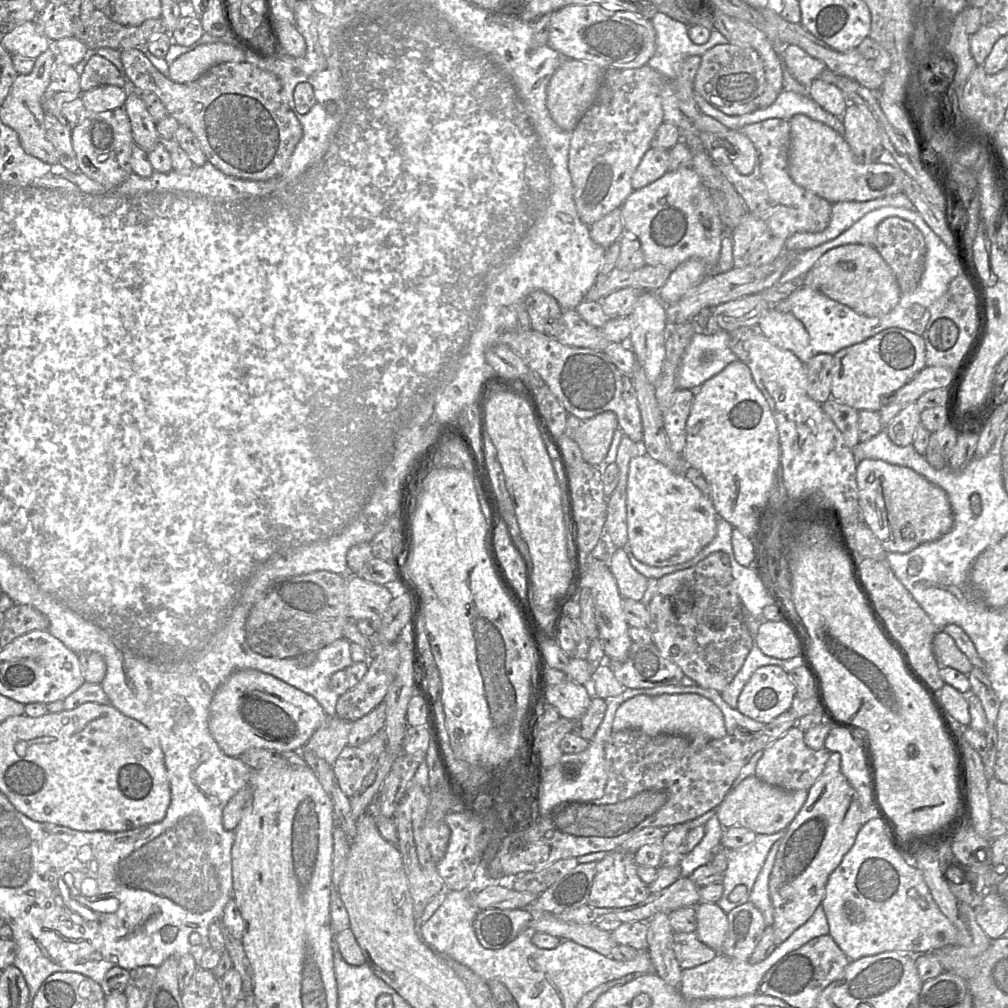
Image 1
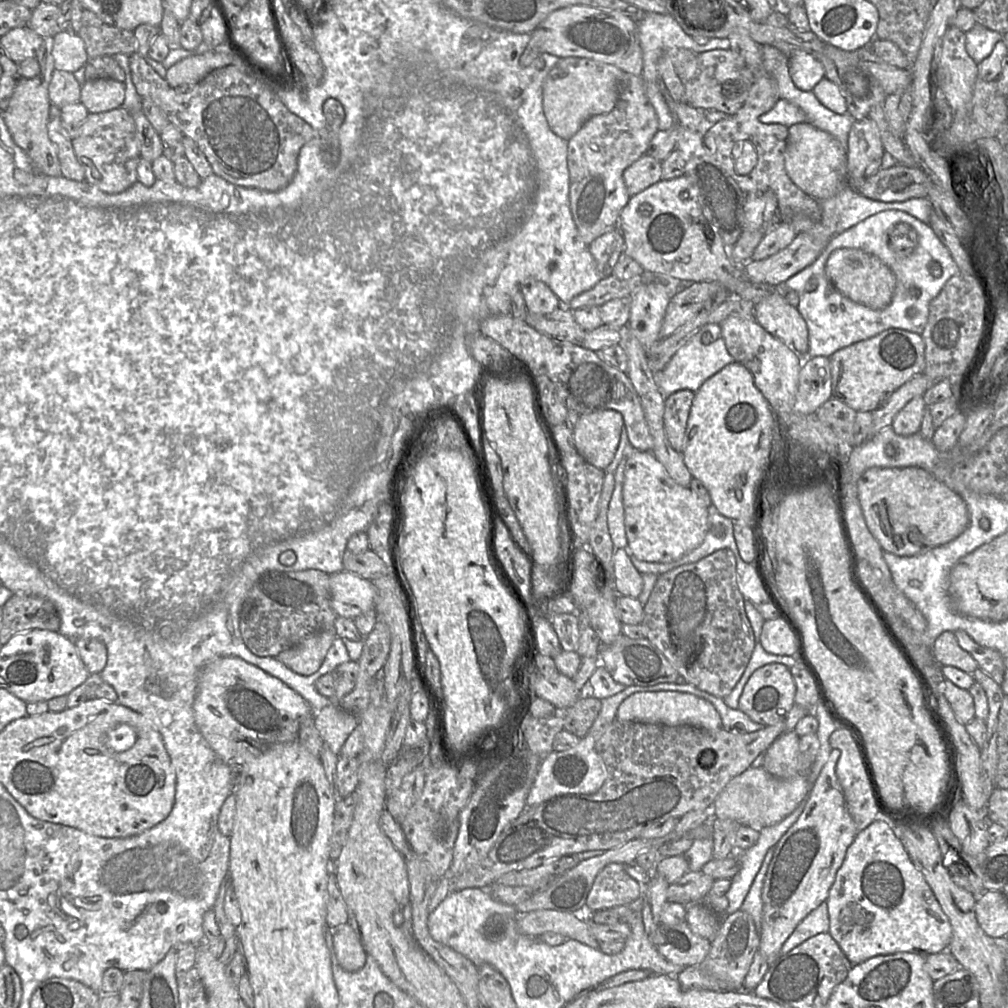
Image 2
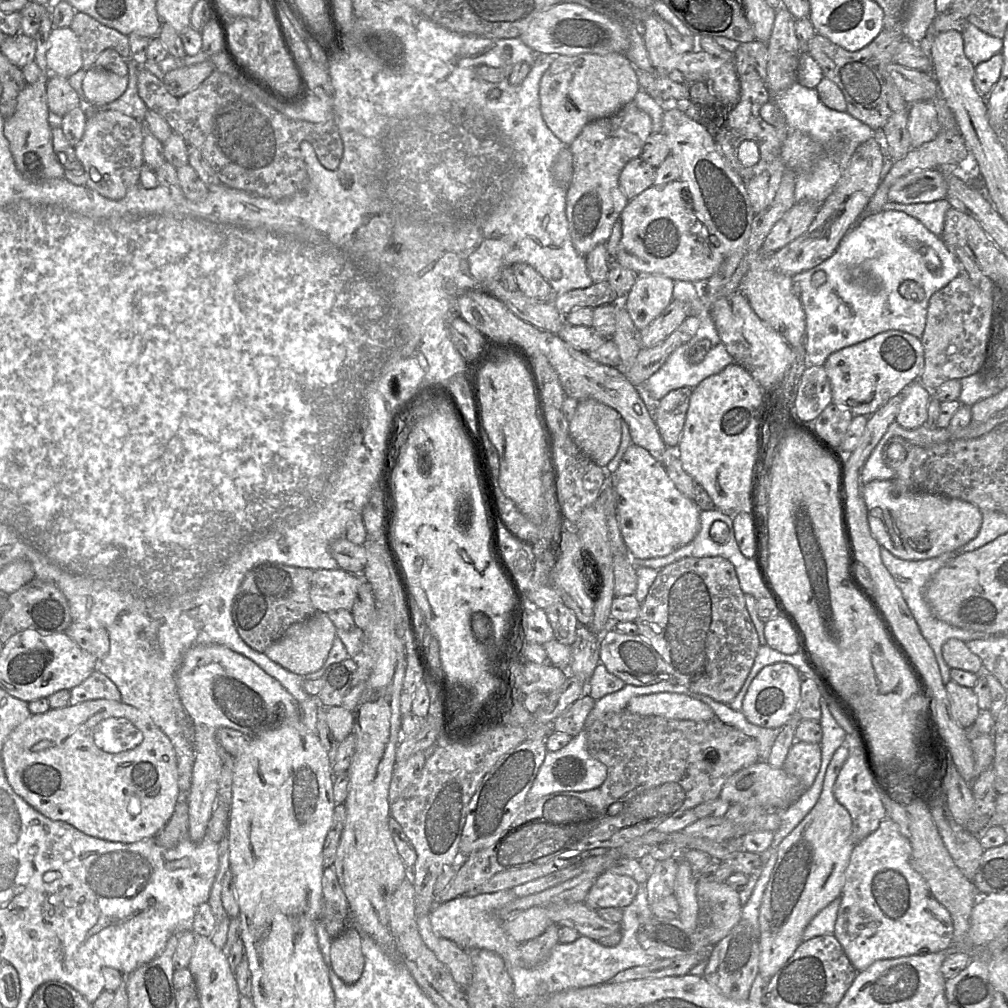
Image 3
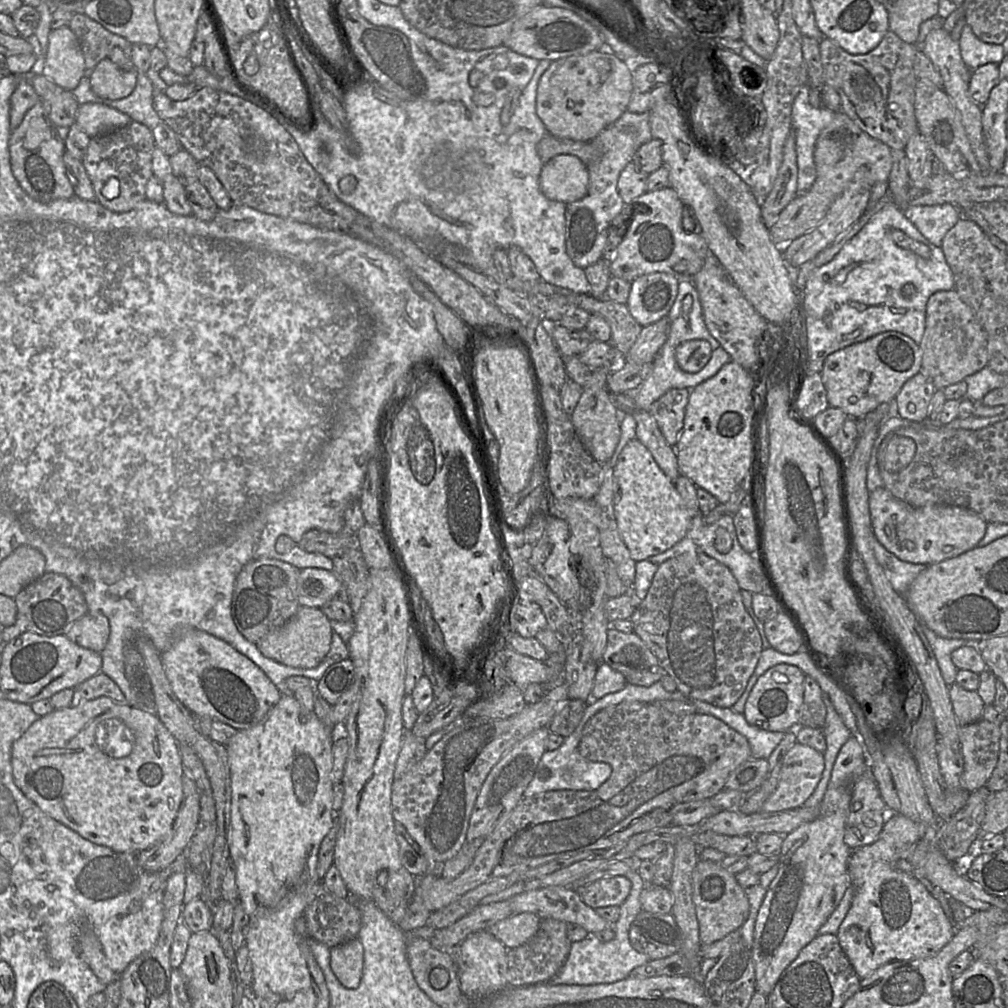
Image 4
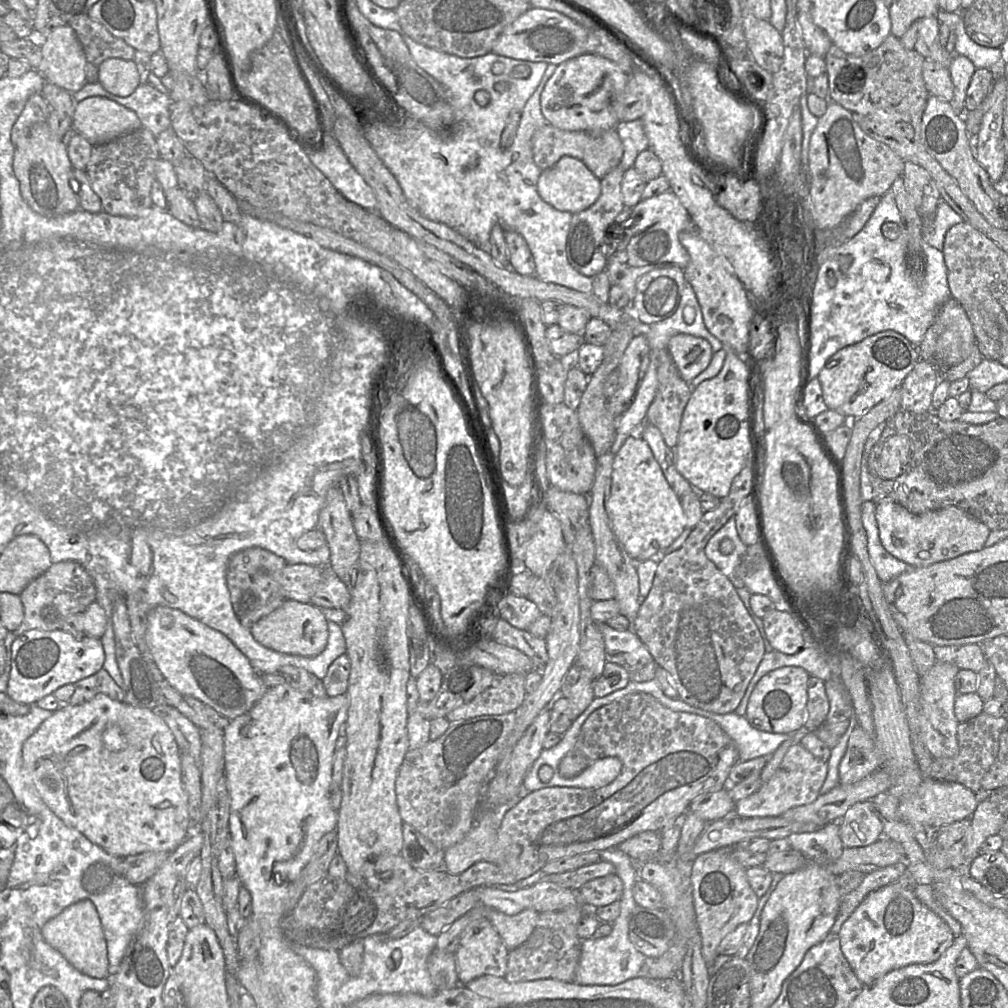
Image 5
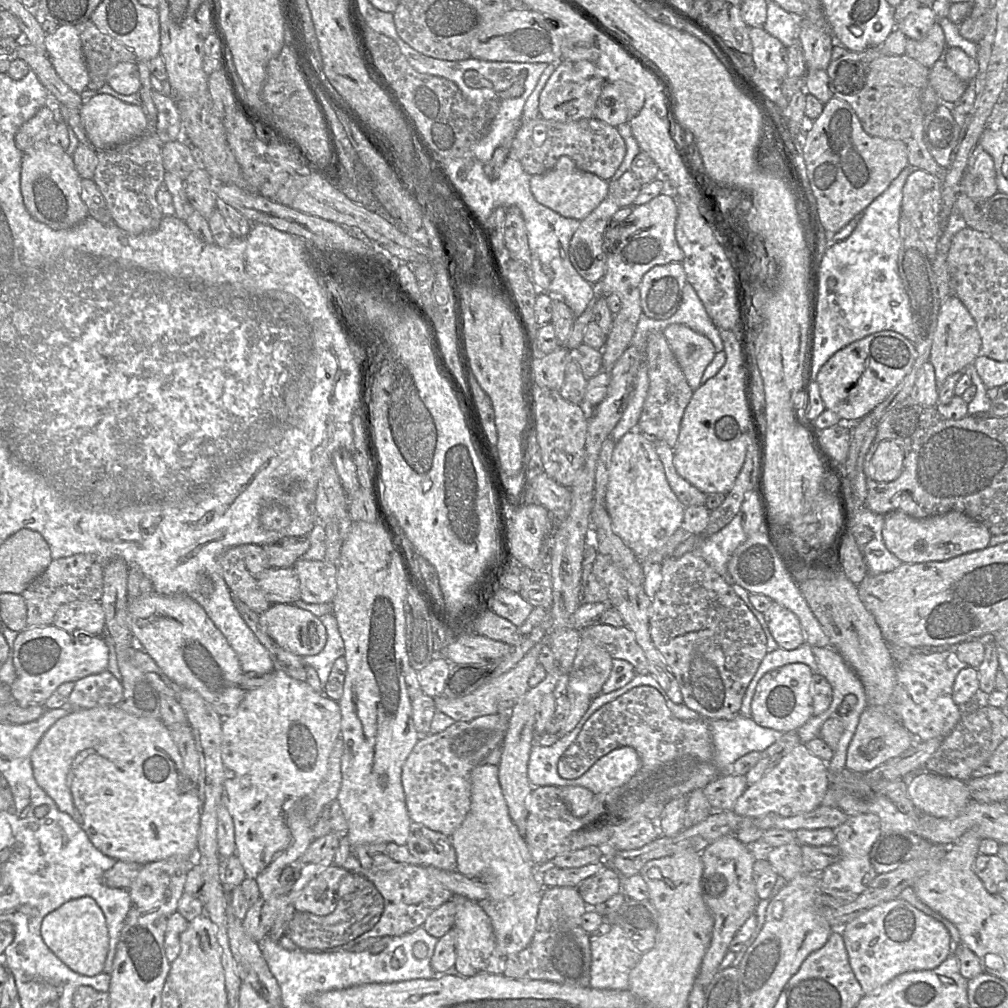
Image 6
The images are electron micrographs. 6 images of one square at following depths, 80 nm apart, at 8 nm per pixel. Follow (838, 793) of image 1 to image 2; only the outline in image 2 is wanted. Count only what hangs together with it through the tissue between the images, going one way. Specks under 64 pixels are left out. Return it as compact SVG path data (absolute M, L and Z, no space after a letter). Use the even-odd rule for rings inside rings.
M832 749L806 799L803 812L775 846L763 887L762 929L758 950L769 964L779 957L782 946L796 927L827 900L836 873L858 834L836 775L840 756L841 751Z

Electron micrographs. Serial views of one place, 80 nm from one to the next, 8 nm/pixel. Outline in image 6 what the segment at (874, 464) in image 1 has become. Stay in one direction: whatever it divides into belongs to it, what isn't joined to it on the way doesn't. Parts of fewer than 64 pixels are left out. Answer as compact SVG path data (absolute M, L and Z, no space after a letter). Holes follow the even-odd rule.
M894 511L884 516L882 538L886 548L902 563L944 561L956 556L982 550L989 545L989 529L960 511L950 511L928 518L914 518Z

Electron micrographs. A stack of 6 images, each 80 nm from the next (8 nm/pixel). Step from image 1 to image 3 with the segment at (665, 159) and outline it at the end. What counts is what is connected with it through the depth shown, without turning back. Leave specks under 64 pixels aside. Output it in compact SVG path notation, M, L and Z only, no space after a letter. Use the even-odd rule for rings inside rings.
M641 156L625 165L619 177L619 185L629 201L654 185L656 169Z

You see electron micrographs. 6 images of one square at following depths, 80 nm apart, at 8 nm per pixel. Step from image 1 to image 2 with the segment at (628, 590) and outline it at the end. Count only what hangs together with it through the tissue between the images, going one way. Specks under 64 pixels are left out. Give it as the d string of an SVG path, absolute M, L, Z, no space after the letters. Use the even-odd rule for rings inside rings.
M623 549L614 550L613 567L616 593L637 599L643 589L643 577Z

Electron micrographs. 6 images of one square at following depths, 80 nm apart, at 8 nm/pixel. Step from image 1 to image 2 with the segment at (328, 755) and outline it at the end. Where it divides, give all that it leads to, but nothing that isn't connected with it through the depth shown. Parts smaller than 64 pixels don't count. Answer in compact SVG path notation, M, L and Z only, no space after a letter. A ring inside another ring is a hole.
M331 704L314 712L314 723L323 742L338 755L346 739L358 725L358 717Z

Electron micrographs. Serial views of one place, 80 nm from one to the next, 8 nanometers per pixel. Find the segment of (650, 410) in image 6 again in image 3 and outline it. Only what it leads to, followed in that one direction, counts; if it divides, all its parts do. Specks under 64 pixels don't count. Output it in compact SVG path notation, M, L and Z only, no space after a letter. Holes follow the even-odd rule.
M681 387L672 390L654 407L653 417L661 438L674 451L682 435L692 389Z

